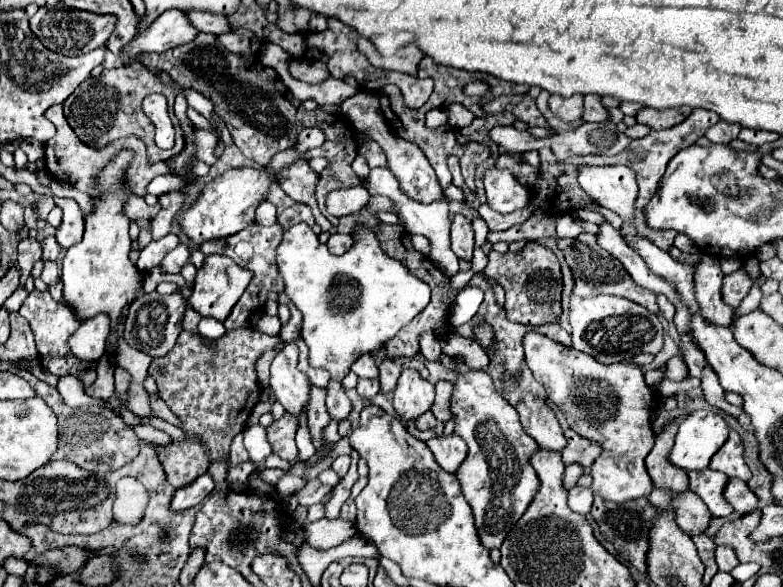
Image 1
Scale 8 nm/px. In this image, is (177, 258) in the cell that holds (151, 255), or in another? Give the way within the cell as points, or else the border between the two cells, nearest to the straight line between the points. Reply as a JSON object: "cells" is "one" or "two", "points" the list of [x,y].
{"cells":"two","points":[[160,266],[161,261],[171,251],[173,251],[175,247],[178,247],[180,244]]}

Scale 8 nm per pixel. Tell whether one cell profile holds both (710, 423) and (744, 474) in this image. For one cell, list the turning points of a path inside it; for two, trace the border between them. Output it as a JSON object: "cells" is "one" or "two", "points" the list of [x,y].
{"cells":"two","points":[[708,468],[710,460],[713,458],[713,455],[716,455],[717,451],[720,451],[721,447],[724,446],[725,441],[728,439],[730,430]]}

